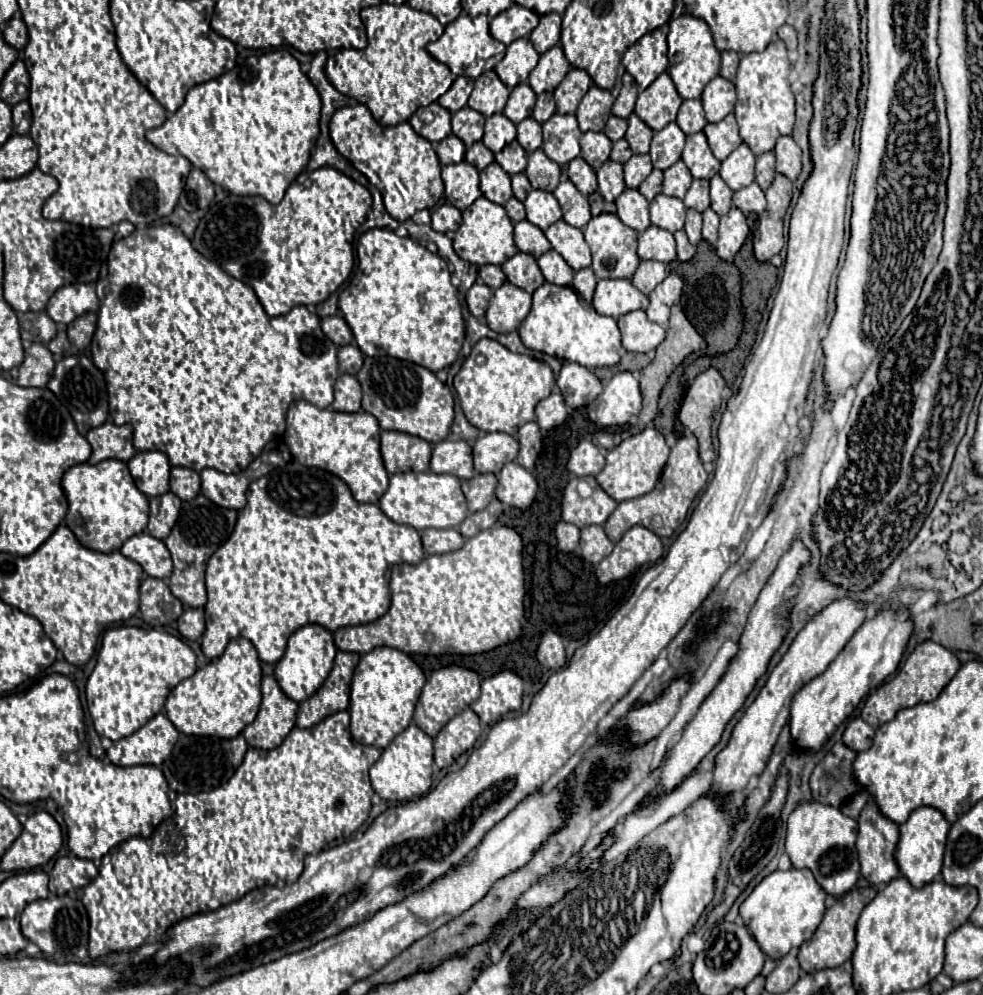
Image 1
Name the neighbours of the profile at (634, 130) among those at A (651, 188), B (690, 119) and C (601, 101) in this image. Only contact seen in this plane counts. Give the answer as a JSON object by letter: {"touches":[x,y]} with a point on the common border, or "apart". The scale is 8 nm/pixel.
{"A":"apart","B":"apart","C":"apart"}

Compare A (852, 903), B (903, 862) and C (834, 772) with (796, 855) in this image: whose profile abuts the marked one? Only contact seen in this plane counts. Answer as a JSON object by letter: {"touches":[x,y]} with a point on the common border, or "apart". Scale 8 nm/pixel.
{"A":{"touches":[846,892]},"B":"apart","C":{"touches":[824,803]}}

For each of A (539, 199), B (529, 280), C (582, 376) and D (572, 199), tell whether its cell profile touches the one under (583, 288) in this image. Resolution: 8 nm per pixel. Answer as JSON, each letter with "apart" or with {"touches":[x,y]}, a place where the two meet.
{"A":"apart","B":"apart","C":"apart","D":"apart"}

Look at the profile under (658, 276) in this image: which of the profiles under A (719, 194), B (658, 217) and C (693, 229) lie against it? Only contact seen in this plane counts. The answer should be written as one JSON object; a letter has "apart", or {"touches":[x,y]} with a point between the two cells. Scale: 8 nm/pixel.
{"A":"apart","B":"apart","C":"apart"}

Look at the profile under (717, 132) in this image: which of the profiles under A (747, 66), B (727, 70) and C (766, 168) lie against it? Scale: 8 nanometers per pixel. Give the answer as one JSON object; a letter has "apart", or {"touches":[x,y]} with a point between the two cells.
{"A":{"touches":[737,127]},"B":"apart","C":"apart"}

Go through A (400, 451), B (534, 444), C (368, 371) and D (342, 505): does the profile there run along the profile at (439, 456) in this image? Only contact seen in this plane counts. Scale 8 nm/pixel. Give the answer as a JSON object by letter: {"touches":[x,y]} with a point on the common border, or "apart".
{"A":{"touches":[430,457]},"B":"apart","C":{"touches":[440,440]},"D":"apart"}

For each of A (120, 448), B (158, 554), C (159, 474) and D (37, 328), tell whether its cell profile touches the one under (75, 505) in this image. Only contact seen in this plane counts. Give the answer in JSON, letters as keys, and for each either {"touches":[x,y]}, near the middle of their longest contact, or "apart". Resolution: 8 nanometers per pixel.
{"A":{"touches":[107,459]},"B":{"touches":[130,536]},"C":{"touches":[134,481]},"D":"apart"}

